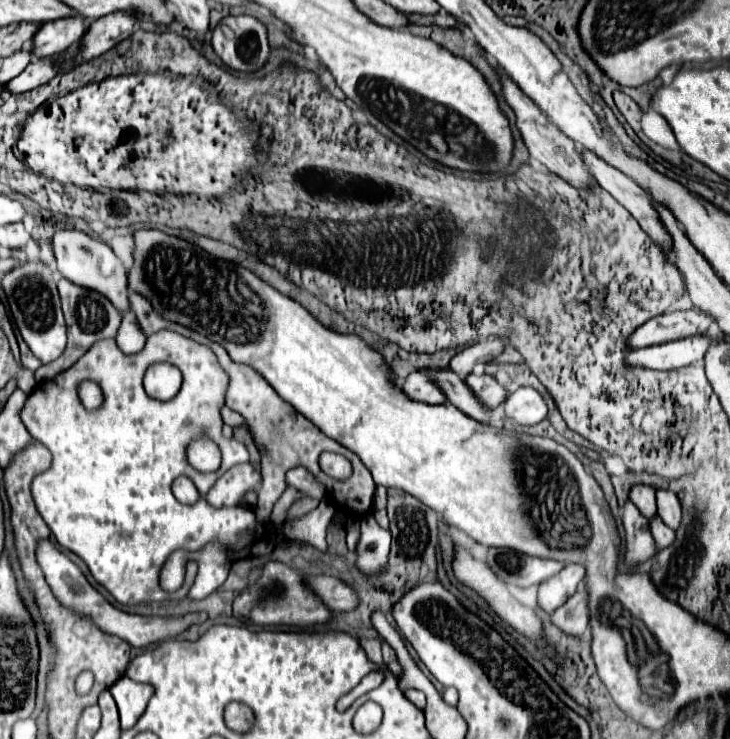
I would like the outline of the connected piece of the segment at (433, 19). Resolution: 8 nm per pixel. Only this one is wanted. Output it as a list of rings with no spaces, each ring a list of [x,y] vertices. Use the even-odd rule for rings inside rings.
[[[408,14],[408,16],[410,16],[410,20],[414,24],[438,24],[438,26],[444,26],[444,28],[454,28],[454,26],[460,26],[462,28],[462,24],[456,18],[452,18],[450,14],[434,14],[434,16]]]

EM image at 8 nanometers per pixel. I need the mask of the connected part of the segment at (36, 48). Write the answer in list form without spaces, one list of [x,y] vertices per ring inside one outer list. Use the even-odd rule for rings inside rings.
[[[80,16],[46,22],[42,24],[42,28],[36,30],[32,38],[32,56],[46,58],[60,54],[68,50],[72,44],[76,44],[84,36],[84,32],[86,32],[86,24]]]

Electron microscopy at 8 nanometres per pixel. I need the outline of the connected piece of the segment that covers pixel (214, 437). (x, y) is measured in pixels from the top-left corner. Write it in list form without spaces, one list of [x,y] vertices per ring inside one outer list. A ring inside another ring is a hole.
[[[160,330],[152,334],[146,342],[146,348],[138,354],[122,354],[116,346],[114,338],[98,340],[78,362],[74,362],[68,370],[60,372],[56,378],[38,384],[26,398],[20,420],[34,440],[42,442],[52,452],[52,466],[34,478],[32,496],[36,508],[50,532],[58,540],[62,548],[78,554],[98,584],[102,584],[120,604],[142,604],[142,602],[162,602],[166,598],[184,598],[196,576],[196,562],[188,562],[188,572],[184,584],[176,592],[166,592],[160,588],[160,570],[168,556],[174,550],[196,552],[204,544],[212,540],[220,540],[226,550],[232,550],[236,544],[236,536],[244,528],[254,528],[254,540],[264,540],[268,534],[268,522],[256,522],[254,510],[246,506],[234,508],[212,508],[206,502],[206,492],[218,480],[218,474],[226,472],[226,468],[248,462],[248,450],[236,438],[222,436],[222,416],[220,410],[224,406],[228,386],[228,374],[222,372],[216,354],[206,344],[198,344],[178,332]],[[154,362],[170,362],[182,370],[184,382],[178,396],[168,402],[158,402],[144,392],[142,378],[150,364]],[[84,382],[96,382],[102,390],[104,402],[98,410],[86,410],[78,398],[78,386]],[[208,436],[212,442],[220,446],[222,464],[216,472],[198,472],[188,464],[186,448],[192,440]],[[188,476],[198,492],[200,500],[196,504],[180,504],[170,486],[174,478]]]

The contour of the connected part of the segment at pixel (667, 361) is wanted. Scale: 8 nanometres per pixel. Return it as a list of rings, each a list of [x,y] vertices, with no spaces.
[[[696,334],[682,340],[672,340],[672,342],[628,352],[624,364],[630,368],[674,370],[674,368],[688,366],[696,360],[702,360],[702,352],[706,352],[706,340],[702,340],[702,336]]]

